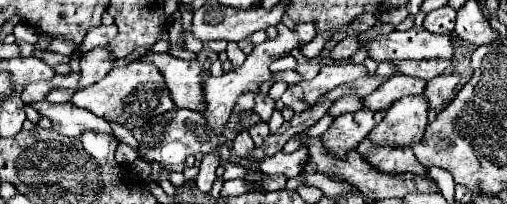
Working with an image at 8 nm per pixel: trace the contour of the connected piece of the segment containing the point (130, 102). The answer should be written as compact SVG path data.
M131 62L123 68L113 68L97 84L79 88L73 94L71 104L93 112L93 114L105 118L107 122L117 122L117 124L125 126L127 130L141 128L141 124L145 124L145 120L151 120L157 114L169 112L175 106L161 72L153 64L145 64L145 62Z

